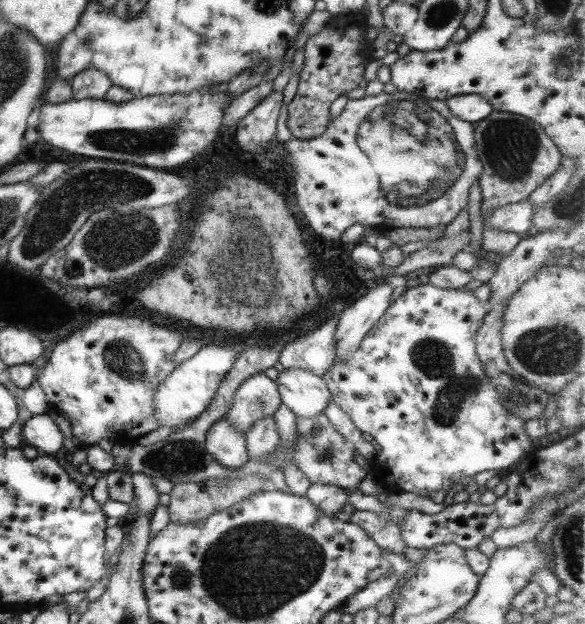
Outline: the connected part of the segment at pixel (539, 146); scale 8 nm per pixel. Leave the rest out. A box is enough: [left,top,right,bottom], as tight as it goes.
[473,110,561,218]

